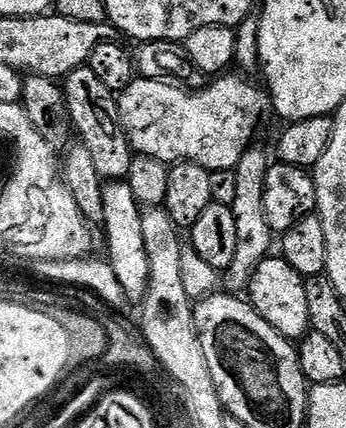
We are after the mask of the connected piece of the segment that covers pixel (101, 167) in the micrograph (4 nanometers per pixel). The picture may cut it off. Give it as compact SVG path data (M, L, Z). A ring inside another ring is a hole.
M87 64L80 66L63 79L64 105L67 117L72 117L72 126L80 133L79 141L90 148L90 157L98 176L105 180L124 180L130 172L134 151L128 145L124 130L120 126L120 115L116 113L117 95L98 76L94 76Z

